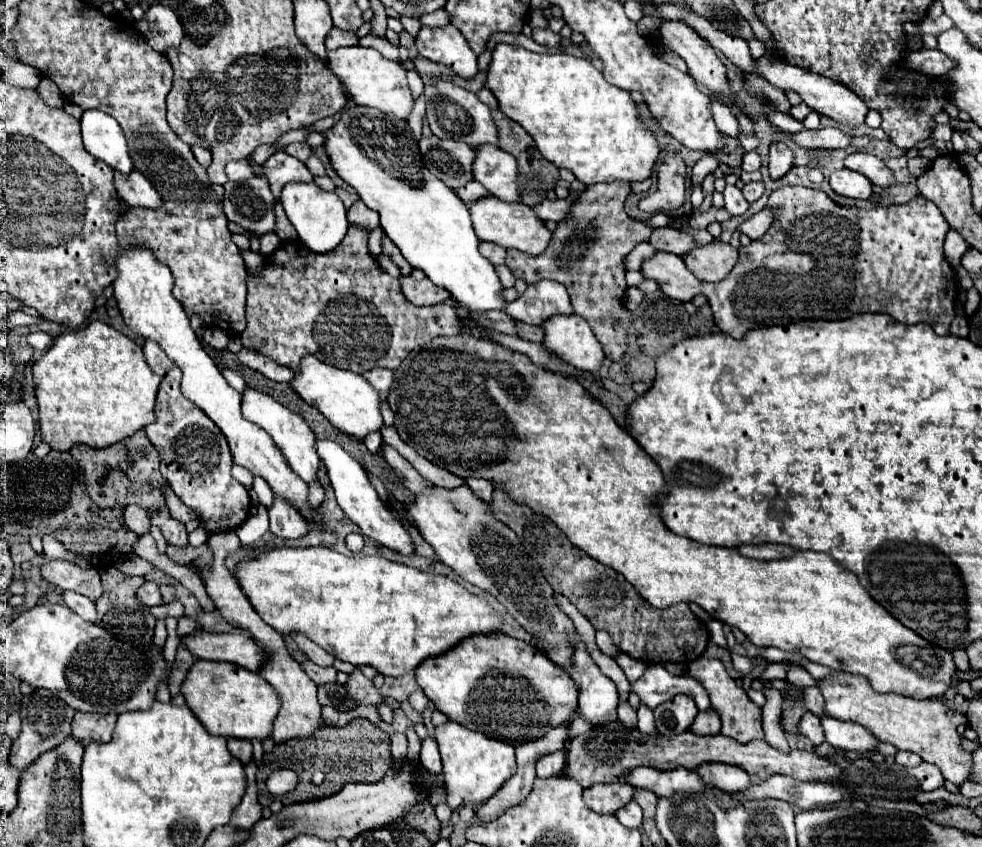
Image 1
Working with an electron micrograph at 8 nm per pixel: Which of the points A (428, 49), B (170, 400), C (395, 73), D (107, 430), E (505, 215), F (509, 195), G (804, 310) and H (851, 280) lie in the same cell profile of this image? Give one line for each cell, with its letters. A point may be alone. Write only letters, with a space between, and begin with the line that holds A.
A
B
C
D
E
F
G H

